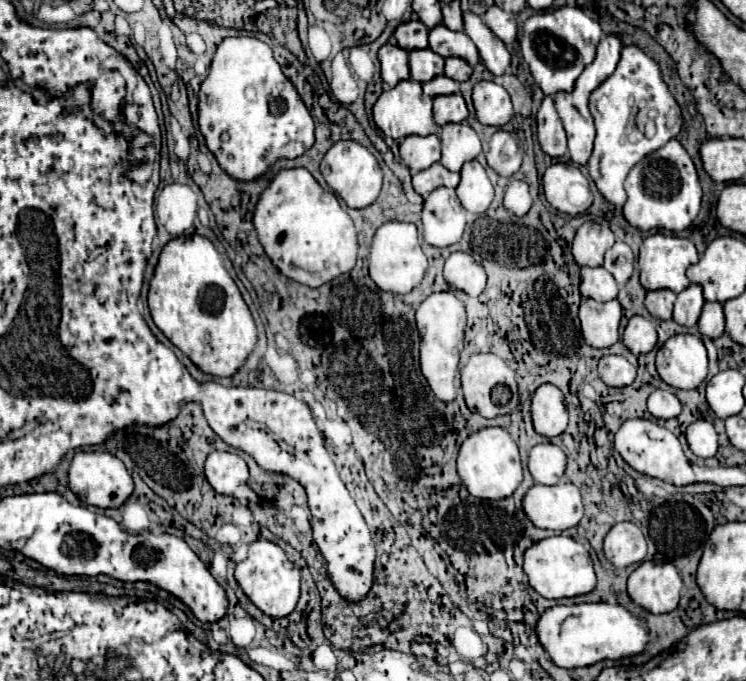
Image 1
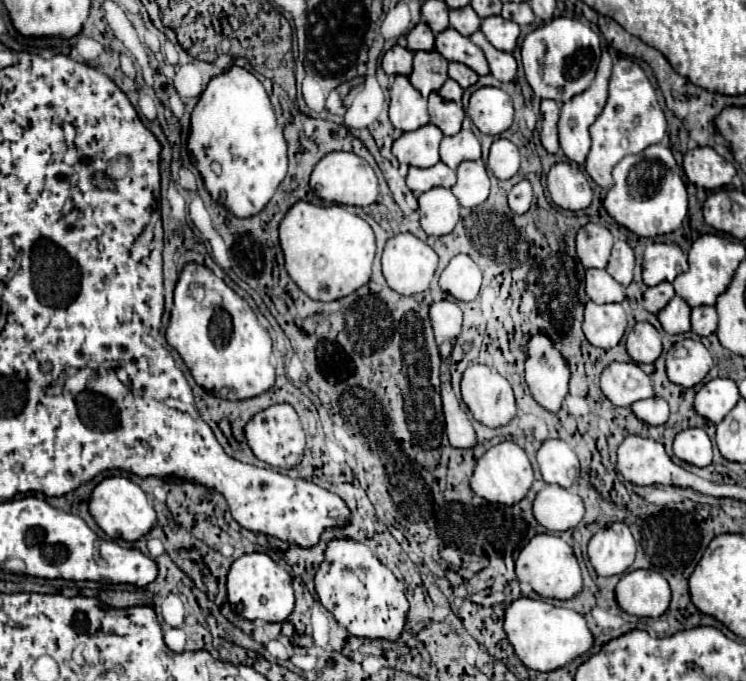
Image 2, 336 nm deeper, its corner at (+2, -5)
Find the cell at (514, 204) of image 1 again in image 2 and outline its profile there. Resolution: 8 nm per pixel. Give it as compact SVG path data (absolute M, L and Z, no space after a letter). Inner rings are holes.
M523 179L509 191L509 207L513 213L523 215L529 211L529 205L531 205L531 183Z

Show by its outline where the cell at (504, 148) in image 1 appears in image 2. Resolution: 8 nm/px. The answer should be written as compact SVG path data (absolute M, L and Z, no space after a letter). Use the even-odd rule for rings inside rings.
M495 139L487 165L497 179L511 179L519 171L519 149L509 139Z

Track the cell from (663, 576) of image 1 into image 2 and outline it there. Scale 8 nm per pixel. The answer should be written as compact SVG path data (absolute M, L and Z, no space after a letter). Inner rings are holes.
M651 569L629 571L615 587L617 603L635 617L661 617L671 601L667 579Z

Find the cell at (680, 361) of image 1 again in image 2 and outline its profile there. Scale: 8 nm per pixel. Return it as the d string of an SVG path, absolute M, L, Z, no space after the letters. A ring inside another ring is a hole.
M681 339L673 343L667 353L667 377L671 383L681 387L693 387L701 383L711 367L711 353L701 341L695 339Z

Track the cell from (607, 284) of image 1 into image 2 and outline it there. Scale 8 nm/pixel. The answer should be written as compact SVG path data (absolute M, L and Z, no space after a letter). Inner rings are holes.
M587 269L585 291L597 305L621 303L625 299L625 287L619 285L605 269Z

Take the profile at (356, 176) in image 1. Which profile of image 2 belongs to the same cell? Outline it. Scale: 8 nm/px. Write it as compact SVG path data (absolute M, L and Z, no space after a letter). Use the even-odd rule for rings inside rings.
M333 151L327 153L313 169L311 175L311 189L321 197L323 201L329 203L339 203L339 205L355 205L355 207L367 207L375 203L377 199L377 175L373 167L361 159L355 153L345 153L345 151Z

